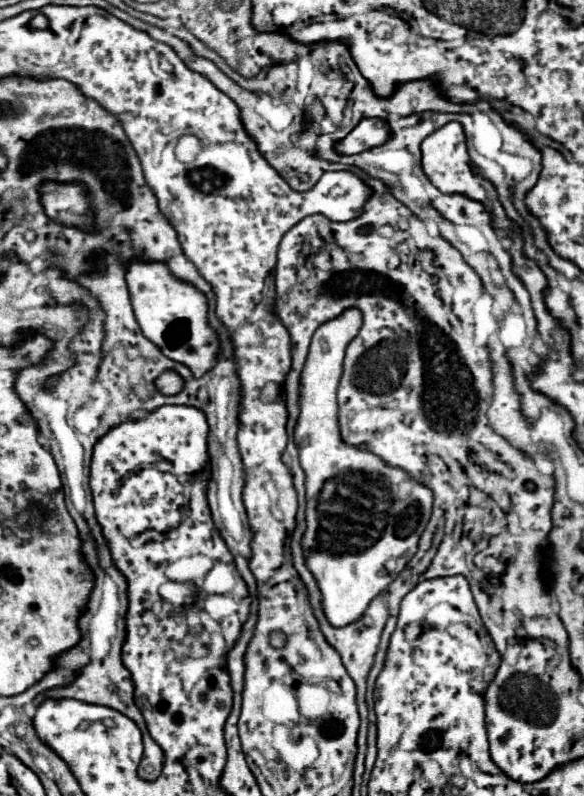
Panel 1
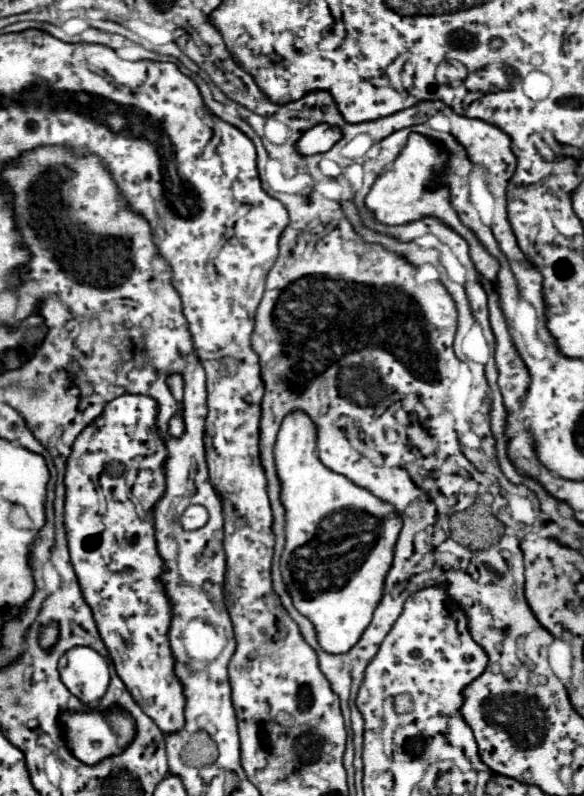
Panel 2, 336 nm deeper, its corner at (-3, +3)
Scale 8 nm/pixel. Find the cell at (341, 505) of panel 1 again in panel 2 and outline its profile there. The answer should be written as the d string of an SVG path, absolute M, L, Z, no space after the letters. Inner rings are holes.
M292 412L284 418L274 448L274 462L276 476L280 480L280 502L286 512L286 544L280 558L284 584L292 596L294 608L314 624L318 644L324 652L346 654L358 644L384 594L384 578L392 566L394 544L402 528L402 518L390 504L352 484L346 476L328 470L318 460L316 426L304 412Z

